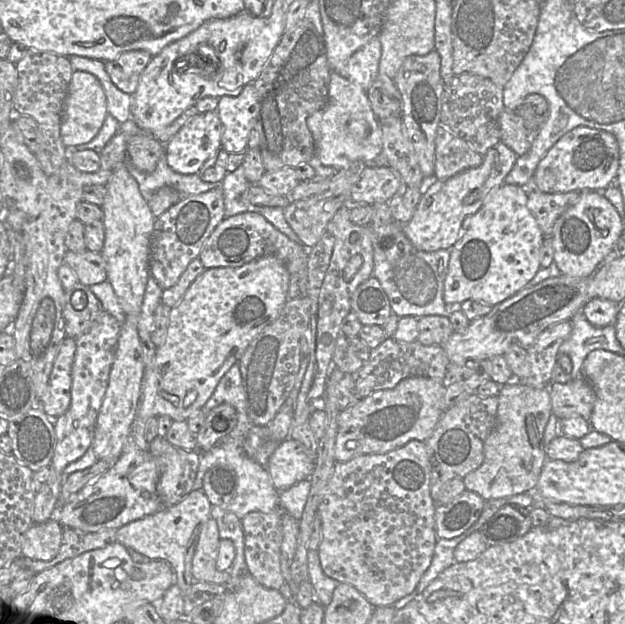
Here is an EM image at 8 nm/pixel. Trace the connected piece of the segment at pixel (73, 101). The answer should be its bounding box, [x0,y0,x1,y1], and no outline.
[61,70,108,146]

